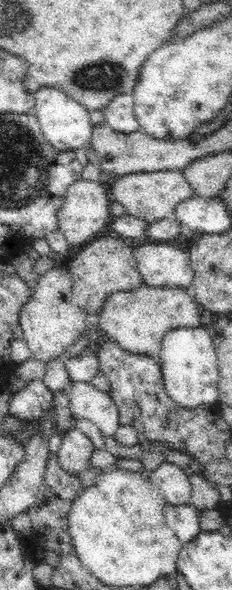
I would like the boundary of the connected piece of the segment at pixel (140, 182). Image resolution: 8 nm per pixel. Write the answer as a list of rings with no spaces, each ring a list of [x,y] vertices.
[[[161,170],[126,174],[115,178],[109,189],[111,200],[117,200],[127,215],[133,215],[148,223],[170,218],[175,206],[182,200],[191,198],[194,190],[179,170]]]

